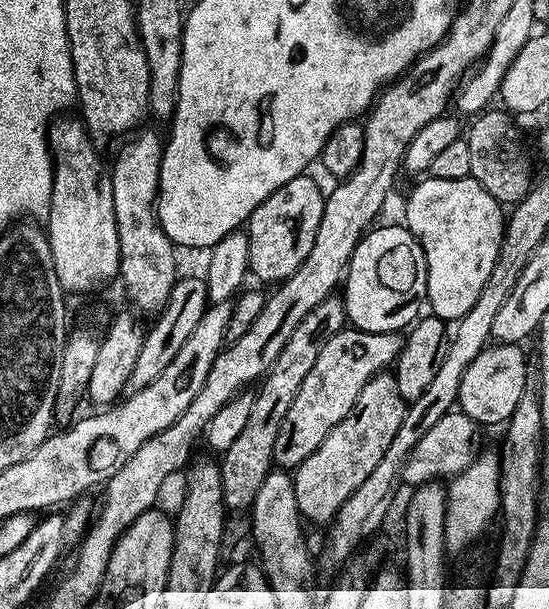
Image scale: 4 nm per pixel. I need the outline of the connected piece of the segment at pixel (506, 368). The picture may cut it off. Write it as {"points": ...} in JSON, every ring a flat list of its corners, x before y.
{"points":[[492,344,477,356,464,370,460,382,457,407,475,421,479,426,485,424,505,425,512,410,516,410,516,402,520,402,520,394,524,394,524,378,527,353,517,344]]}

